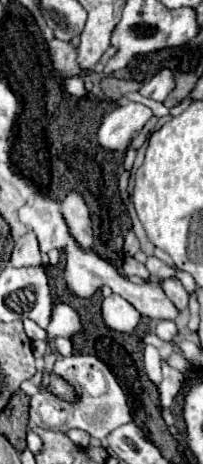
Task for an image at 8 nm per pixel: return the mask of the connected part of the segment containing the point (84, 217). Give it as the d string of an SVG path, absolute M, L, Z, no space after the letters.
M76 191L68 193L62 201L62 215L70 227L72 237L86 249L92 245L92 223L90 223L90 209L86 207L82 195Z

